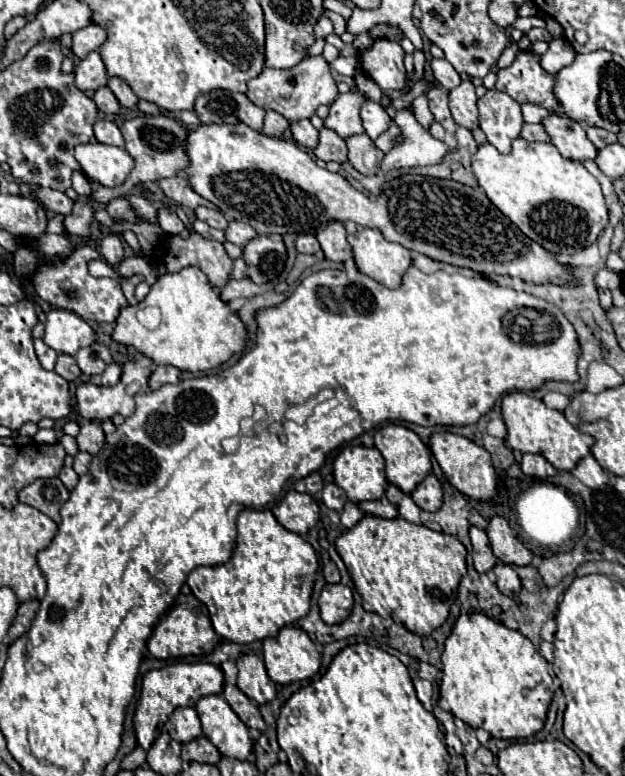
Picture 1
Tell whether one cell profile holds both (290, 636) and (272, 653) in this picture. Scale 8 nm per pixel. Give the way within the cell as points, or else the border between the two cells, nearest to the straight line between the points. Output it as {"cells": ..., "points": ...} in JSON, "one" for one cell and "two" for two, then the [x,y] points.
{"cells":"one","points":[[281,650],[270,650]]}

